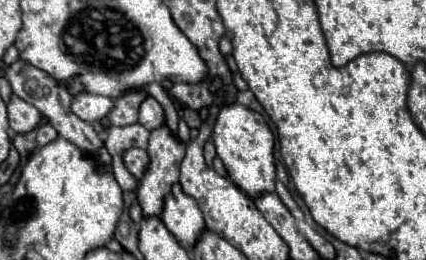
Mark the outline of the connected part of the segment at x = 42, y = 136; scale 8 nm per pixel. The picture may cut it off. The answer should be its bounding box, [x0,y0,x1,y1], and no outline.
[37,123,57,147]

